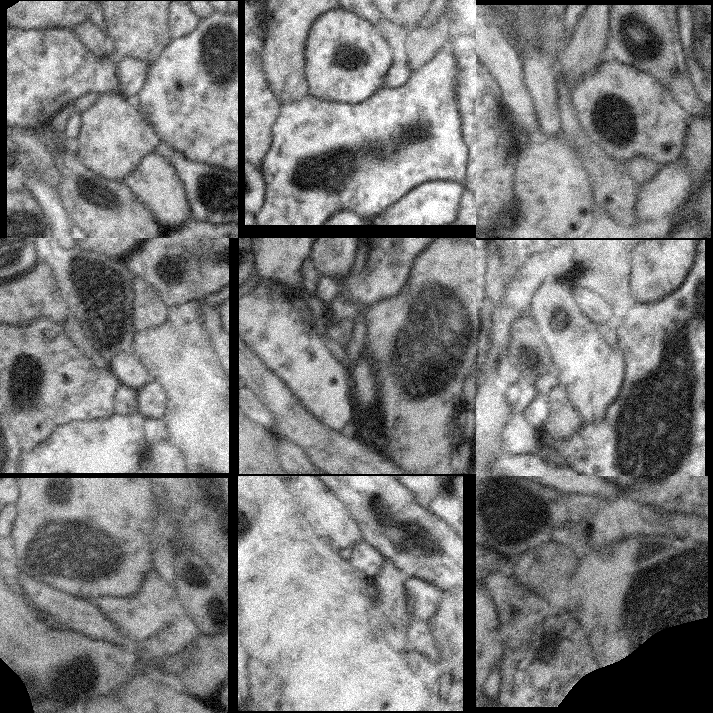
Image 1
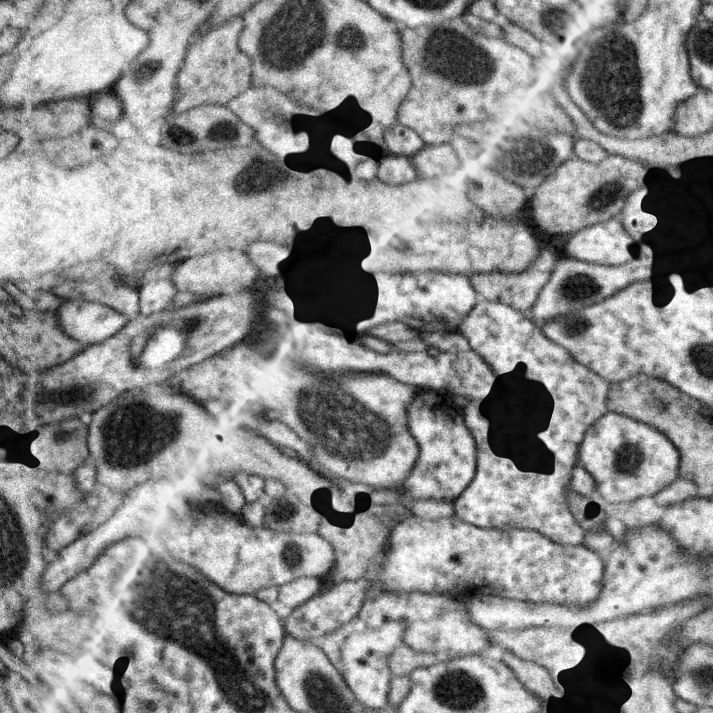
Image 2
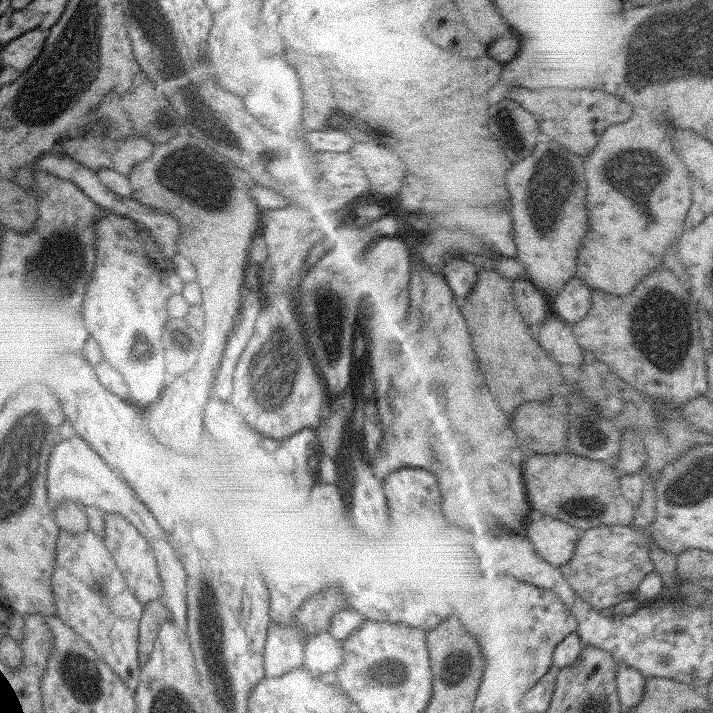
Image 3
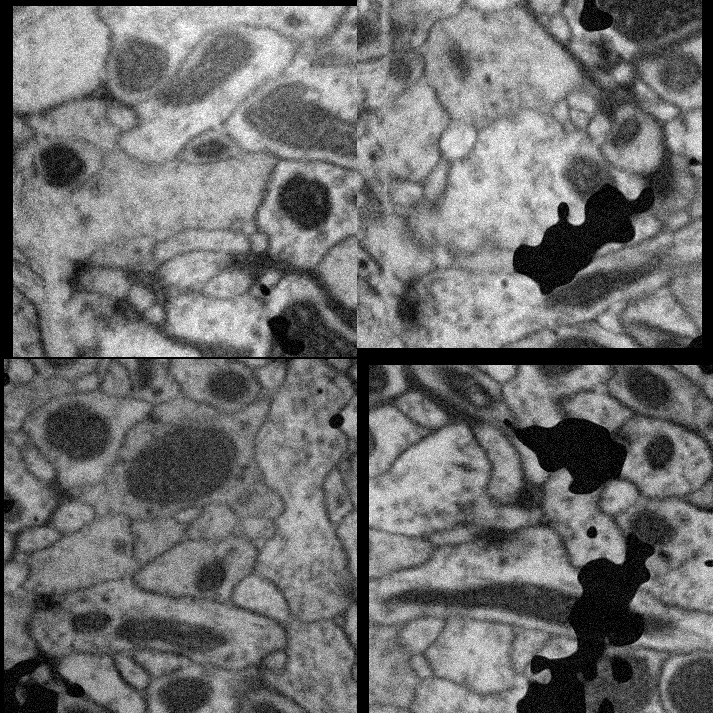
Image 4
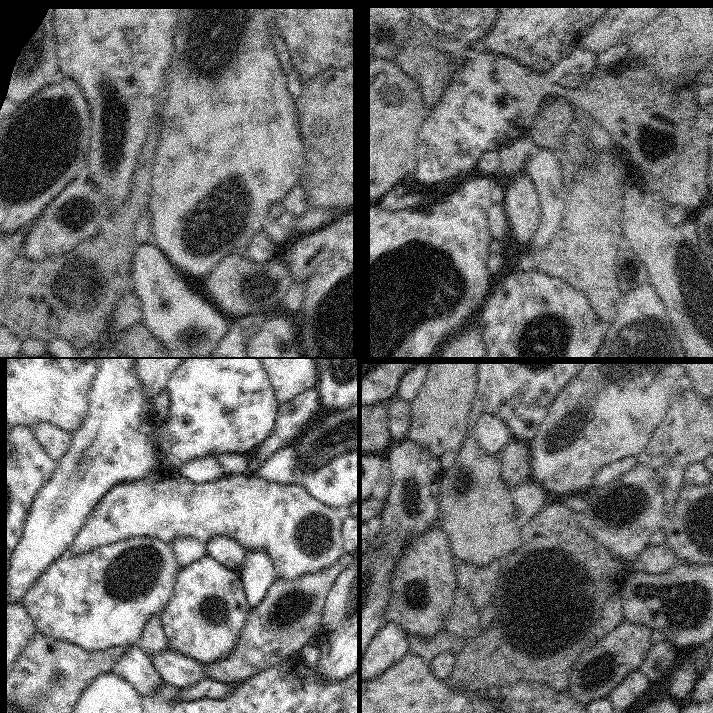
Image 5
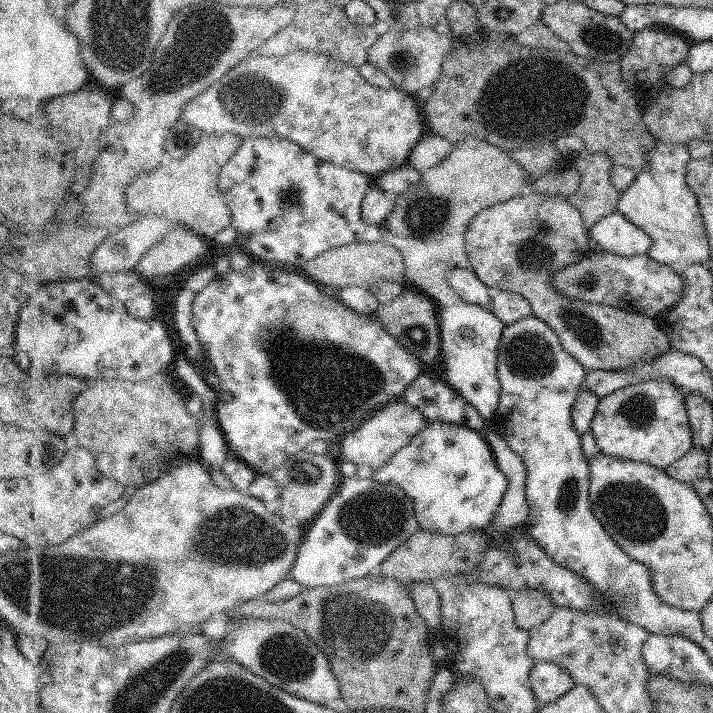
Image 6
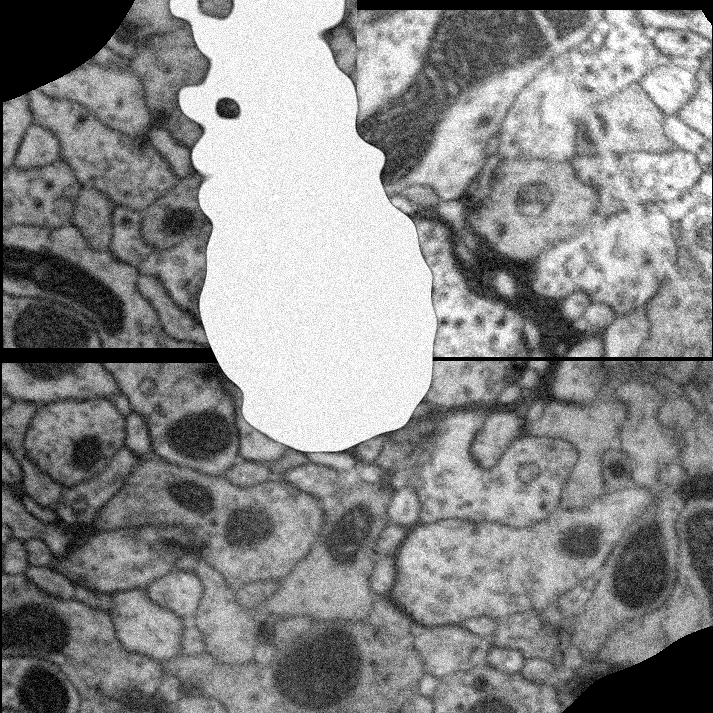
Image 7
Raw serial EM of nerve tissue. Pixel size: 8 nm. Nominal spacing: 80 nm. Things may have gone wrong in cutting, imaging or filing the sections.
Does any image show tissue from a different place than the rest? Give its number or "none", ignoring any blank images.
none

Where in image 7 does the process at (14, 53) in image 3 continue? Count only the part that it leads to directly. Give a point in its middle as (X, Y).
(670, 88)

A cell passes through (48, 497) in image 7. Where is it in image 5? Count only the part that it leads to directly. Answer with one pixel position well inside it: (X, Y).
(177, 670)

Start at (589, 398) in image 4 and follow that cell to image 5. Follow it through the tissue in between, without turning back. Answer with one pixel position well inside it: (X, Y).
(256, 574)

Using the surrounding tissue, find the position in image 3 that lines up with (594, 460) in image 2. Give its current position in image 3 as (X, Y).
(358, 636)

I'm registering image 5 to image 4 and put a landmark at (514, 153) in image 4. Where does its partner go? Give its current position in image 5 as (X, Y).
(261, 135)

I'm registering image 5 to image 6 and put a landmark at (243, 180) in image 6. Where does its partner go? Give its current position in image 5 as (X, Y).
(575, 302)

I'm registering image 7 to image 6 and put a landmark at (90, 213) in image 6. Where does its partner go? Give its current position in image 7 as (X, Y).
(659, 367)

